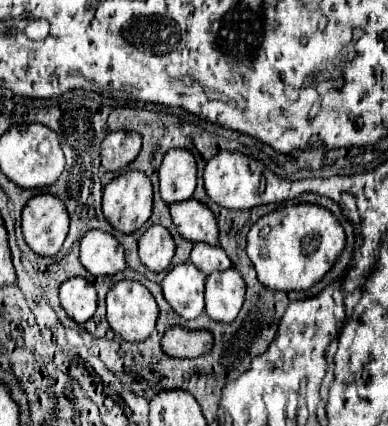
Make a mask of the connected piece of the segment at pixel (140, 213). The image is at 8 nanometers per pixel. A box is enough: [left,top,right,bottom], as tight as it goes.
[102,170,152,234]

